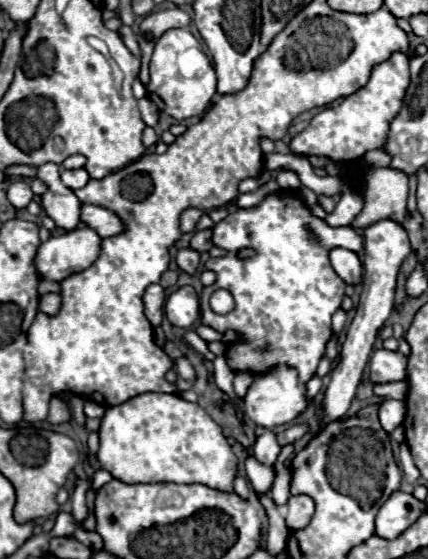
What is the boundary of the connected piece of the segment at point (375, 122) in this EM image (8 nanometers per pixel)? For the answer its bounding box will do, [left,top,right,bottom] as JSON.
[291,53,409,165]

